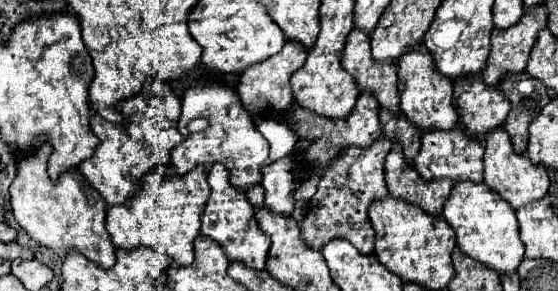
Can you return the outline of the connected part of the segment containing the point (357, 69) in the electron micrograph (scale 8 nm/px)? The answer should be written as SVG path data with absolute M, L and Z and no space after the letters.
M352 31L348 35L342 67L348 75L354 77L356 87L360 91L372 93L382 109L400 115L400 101L396 89L396 67L388 67L388 63L372 63L372 53L368 51L370 35L362 35L362 31Z

